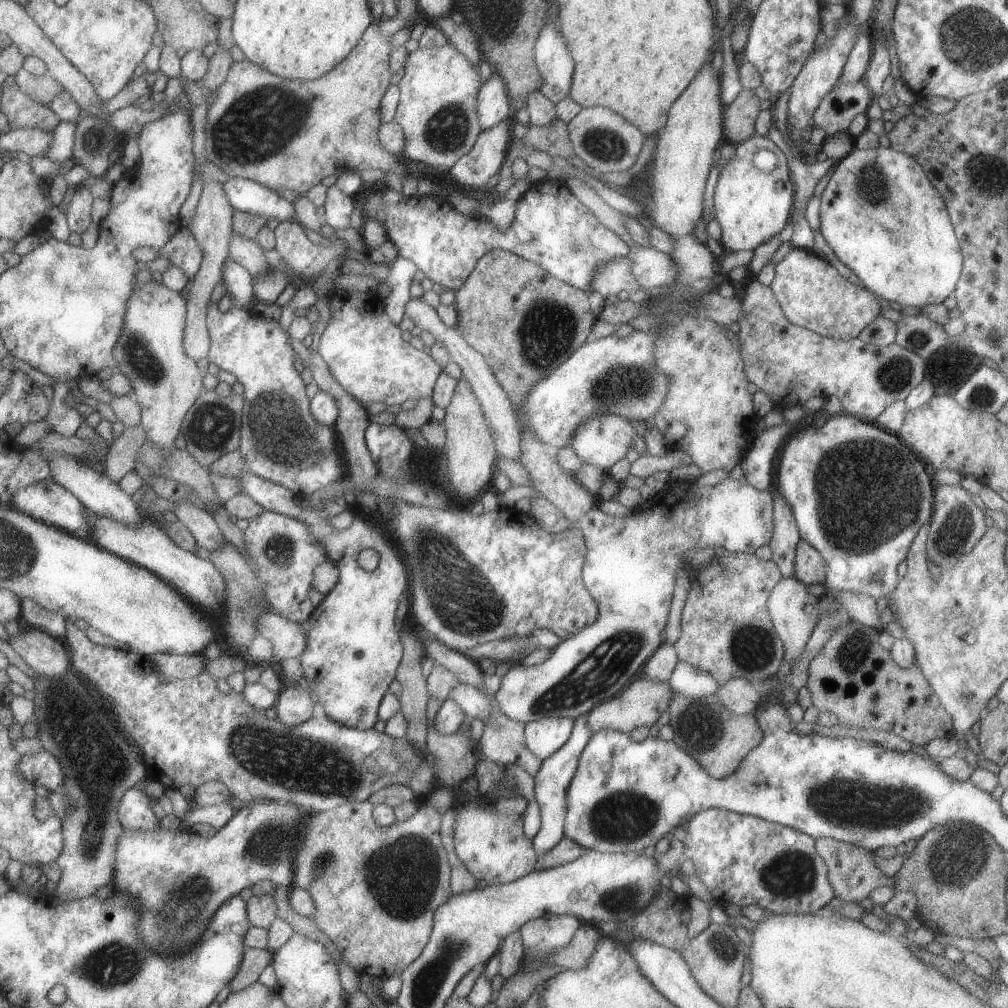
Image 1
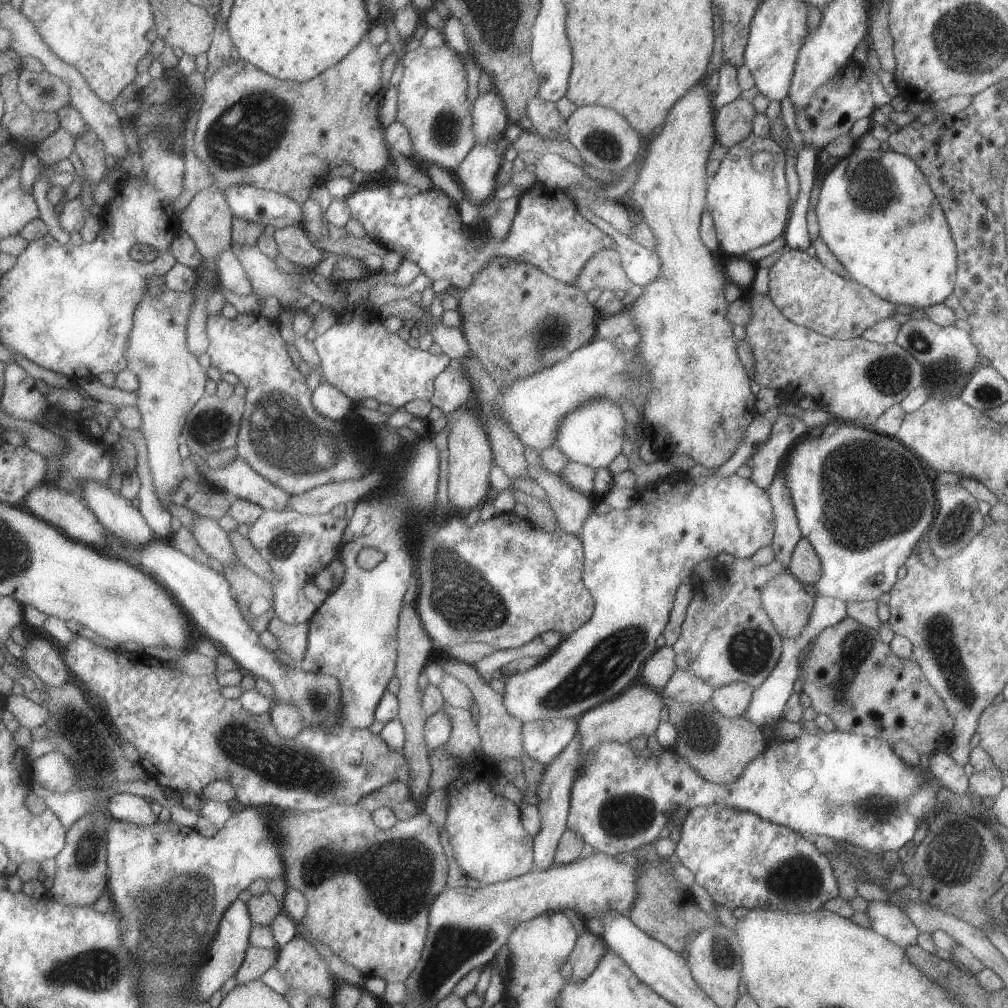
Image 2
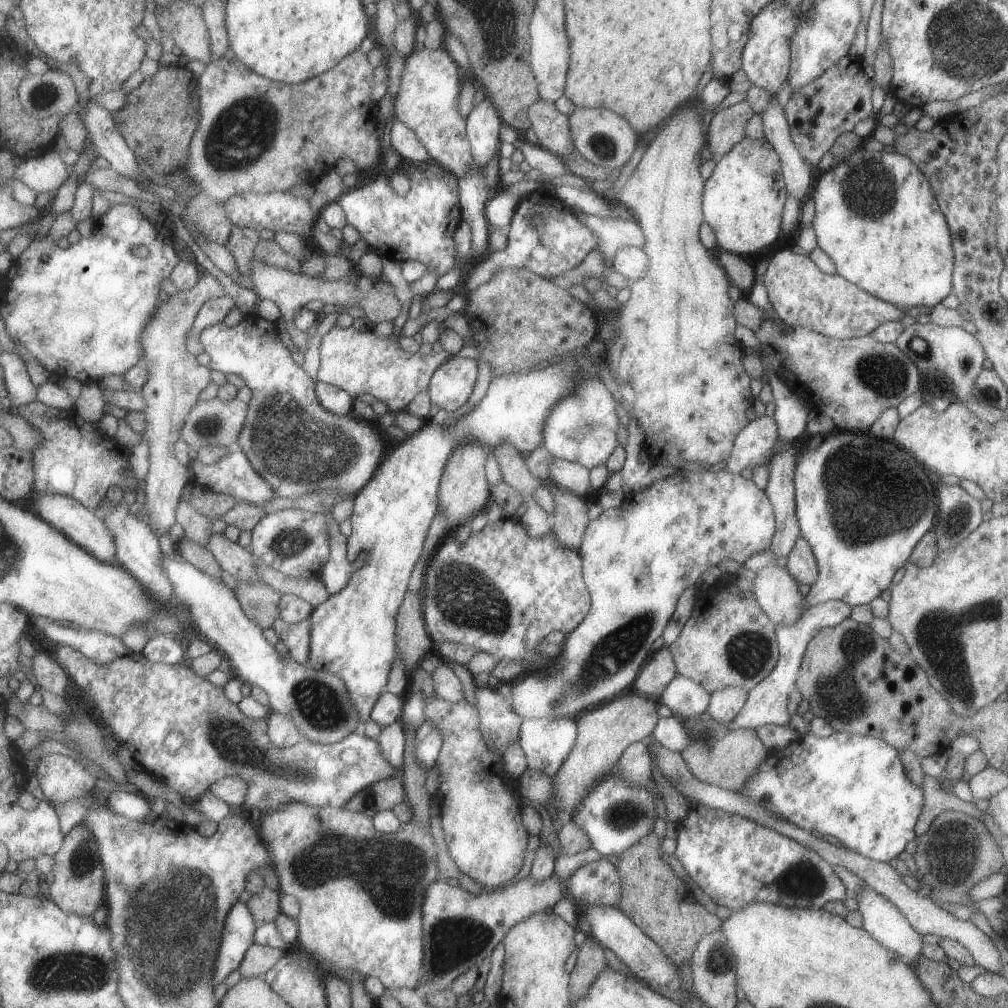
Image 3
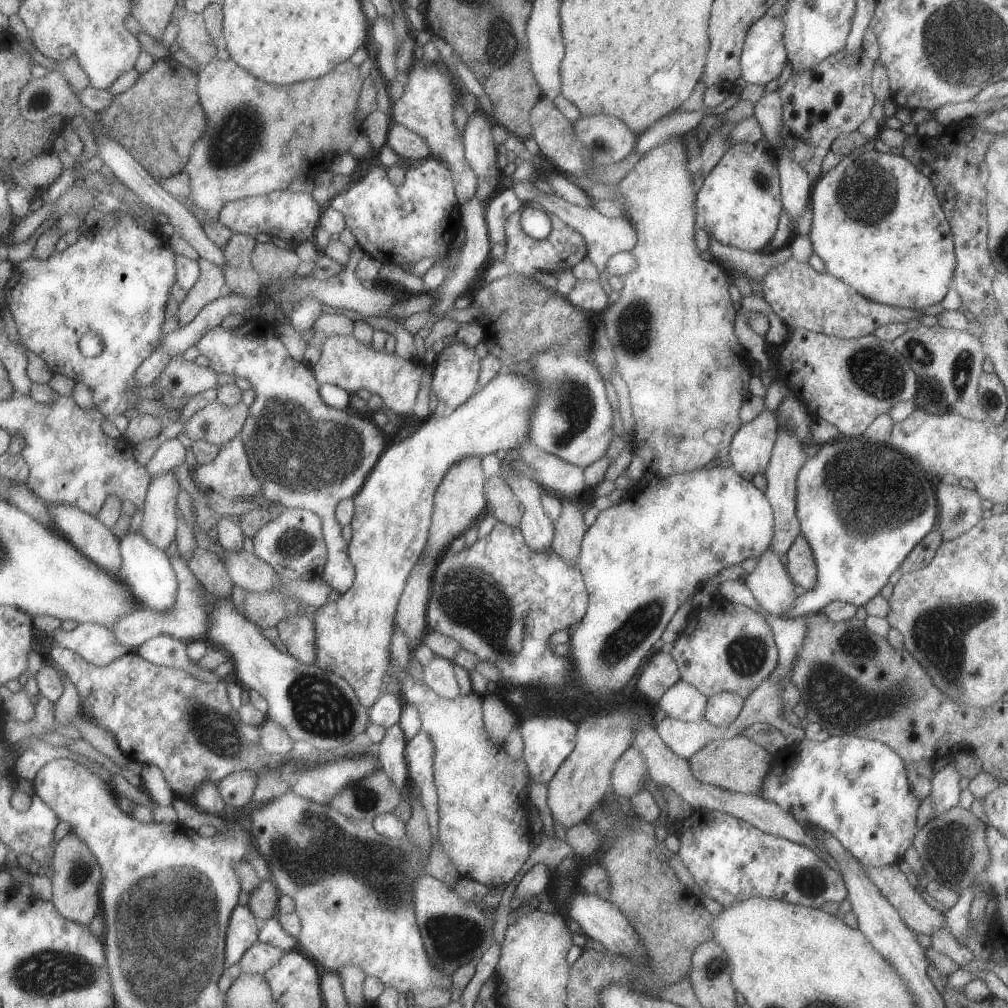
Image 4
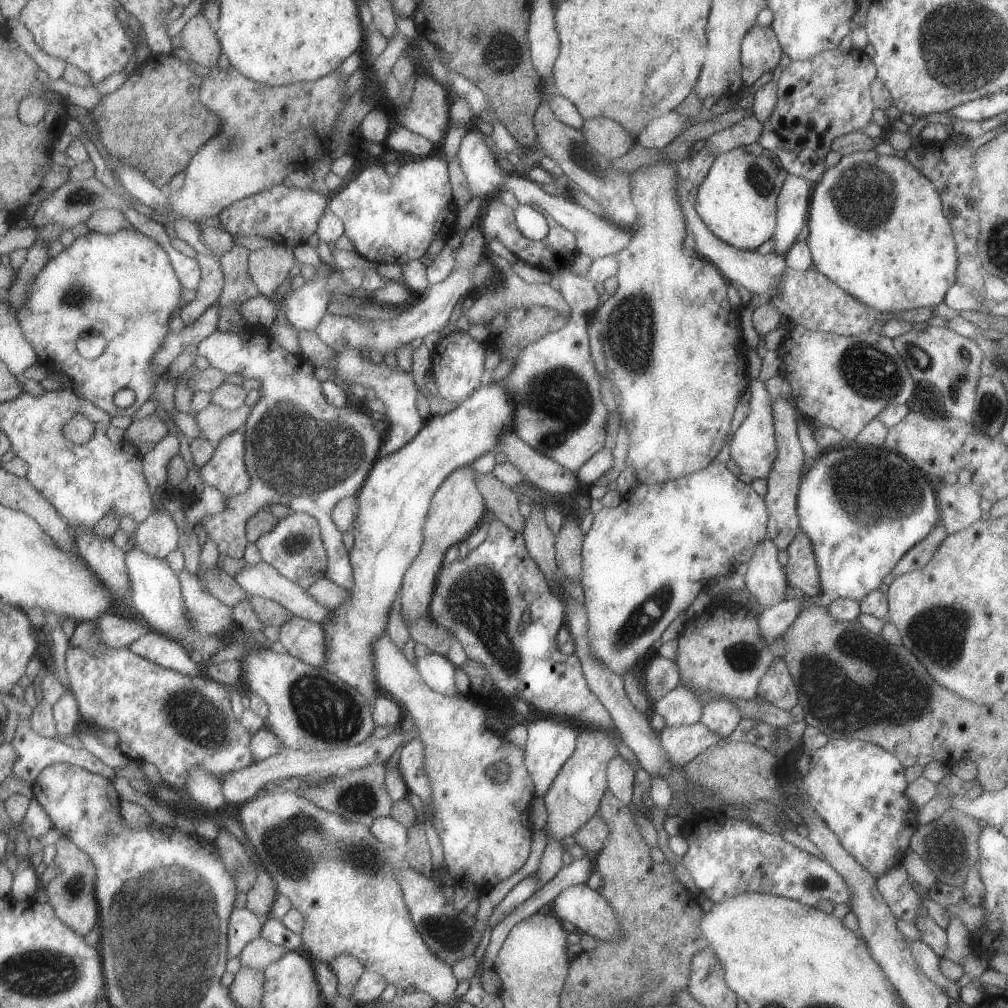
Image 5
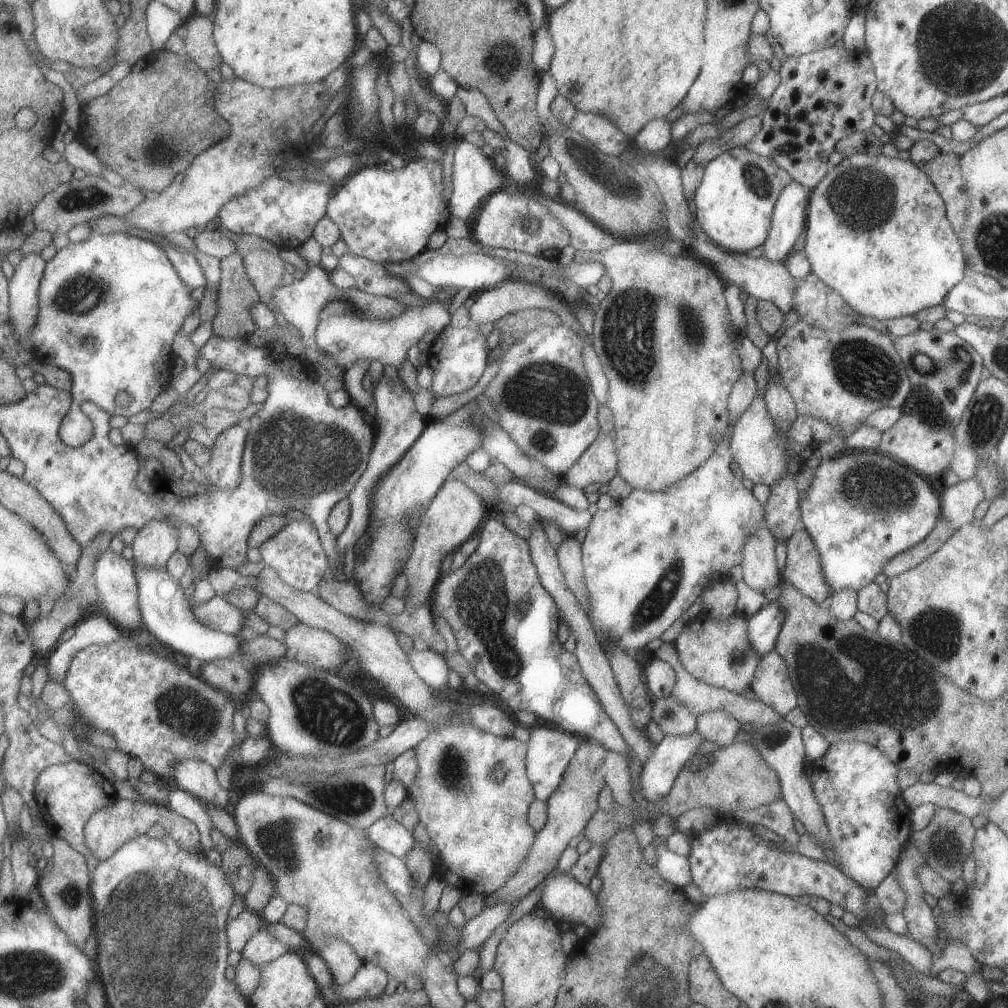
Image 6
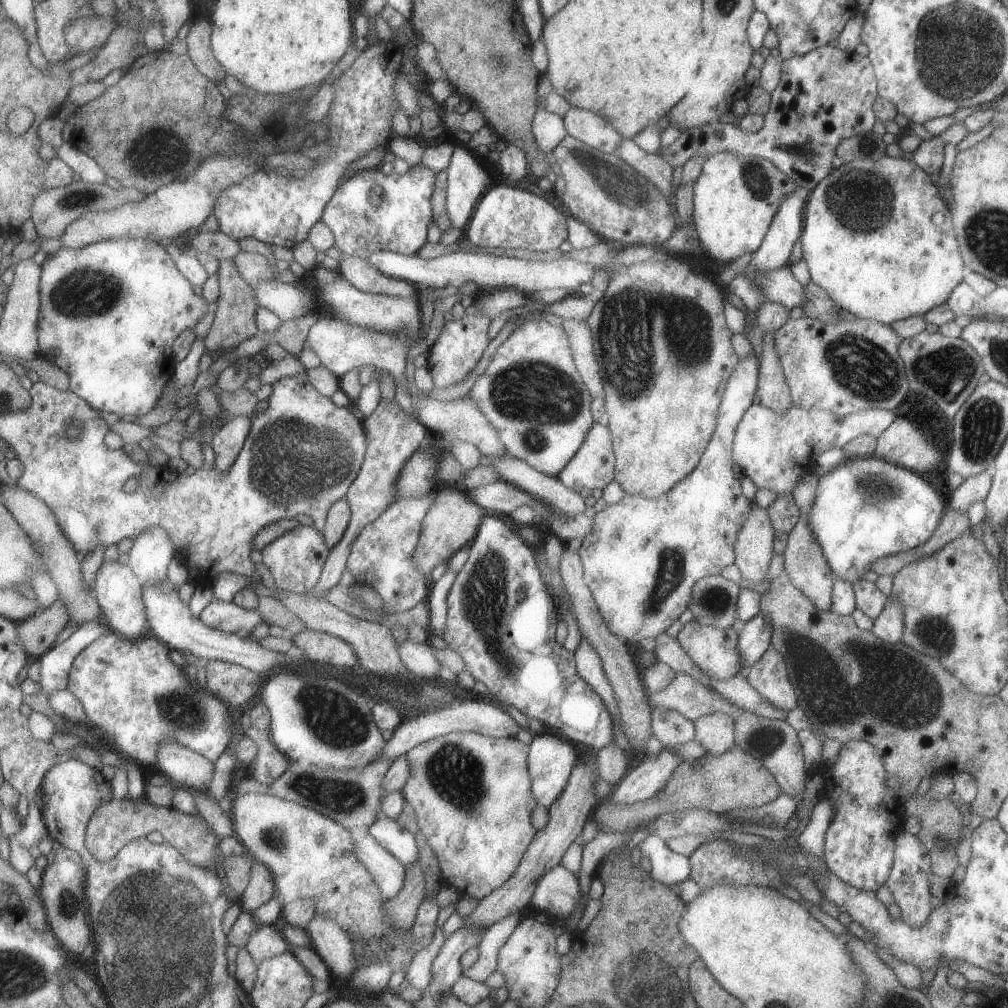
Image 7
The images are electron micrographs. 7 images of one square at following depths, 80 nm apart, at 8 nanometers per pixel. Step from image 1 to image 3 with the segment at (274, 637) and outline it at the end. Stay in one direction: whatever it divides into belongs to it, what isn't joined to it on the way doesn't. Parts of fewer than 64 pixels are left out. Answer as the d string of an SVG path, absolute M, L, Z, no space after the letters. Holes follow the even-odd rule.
M280 616L272 627L277 631L281 644L287 645L291 657L307 665L312 650L312 620L307 617L298 623L283 621L283 619Z

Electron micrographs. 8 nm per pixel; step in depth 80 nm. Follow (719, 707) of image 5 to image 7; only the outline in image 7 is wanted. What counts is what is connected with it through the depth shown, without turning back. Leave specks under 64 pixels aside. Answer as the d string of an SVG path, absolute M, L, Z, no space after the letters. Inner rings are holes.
M711 713L693 721L697 741L705 751L705 755L719 756L734 745L733 720L728 715Z

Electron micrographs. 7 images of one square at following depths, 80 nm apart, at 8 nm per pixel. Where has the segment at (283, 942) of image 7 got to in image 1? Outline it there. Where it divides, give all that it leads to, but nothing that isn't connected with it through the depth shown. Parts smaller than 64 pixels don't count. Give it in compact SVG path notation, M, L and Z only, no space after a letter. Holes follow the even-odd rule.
M248 947L244 952L244 963L239 974L232 980L232 992L239 992L249 988L260 980L263 971L272 963L273 952L269 949Z

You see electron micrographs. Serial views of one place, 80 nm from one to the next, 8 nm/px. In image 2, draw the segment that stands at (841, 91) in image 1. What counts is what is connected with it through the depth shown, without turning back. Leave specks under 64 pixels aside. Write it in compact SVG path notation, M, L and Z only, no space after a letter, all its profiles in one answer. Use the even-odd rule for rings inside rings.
M847 62L839 73L814 92L813 98L804 109L794 112L795 126L803 138L803 145L823 149L837 136L847 133L855 120L871 116L875 106L864 68L865 66L853 66Z

